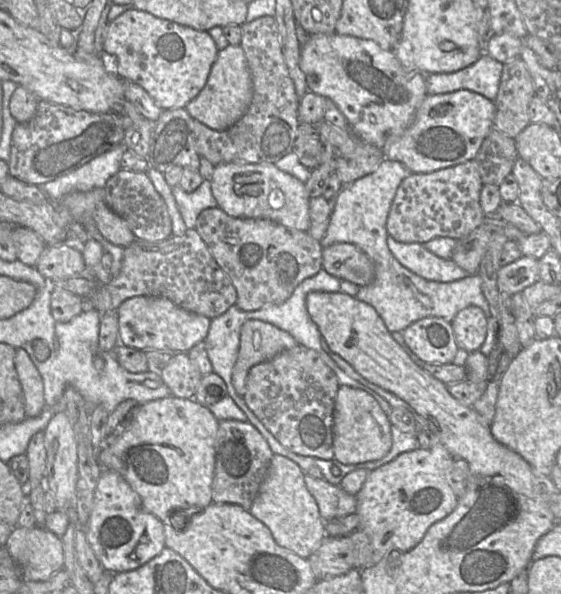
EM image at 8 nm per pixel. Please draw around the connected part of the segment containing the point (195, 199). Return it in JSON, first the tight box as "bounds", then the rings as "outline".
{"bounds":[172,180,218,229],"outline":[[[204,180],[193,192],[186,192],[178,186],[172,188],[181,216],[188,229],[194,229],[199,214],[208,208],[218,207],[212,194],[211,182]]]}

